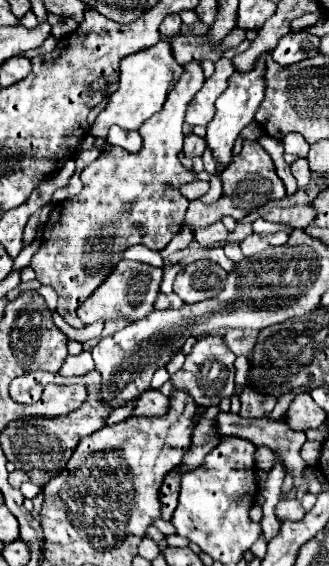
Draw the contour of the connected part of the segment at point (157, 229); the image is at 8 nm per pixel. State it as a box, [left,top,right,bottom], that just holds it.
[32,60,204,328]

